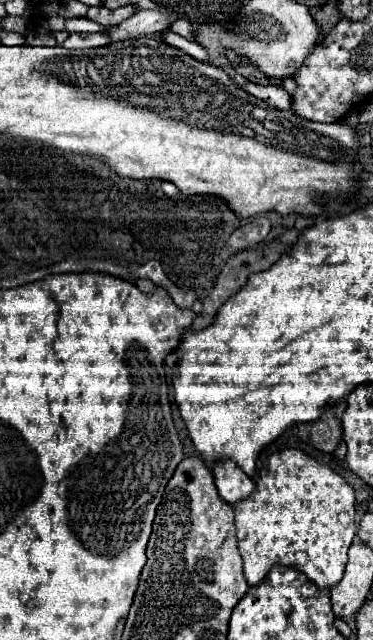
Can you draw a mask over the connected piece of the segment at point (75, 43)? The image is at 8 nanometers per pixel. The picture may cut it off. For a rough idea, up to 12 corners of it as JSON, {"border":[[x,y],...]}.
{"border":[[71,33],[63,47],[105,47],[111,37],[105,33]]}

